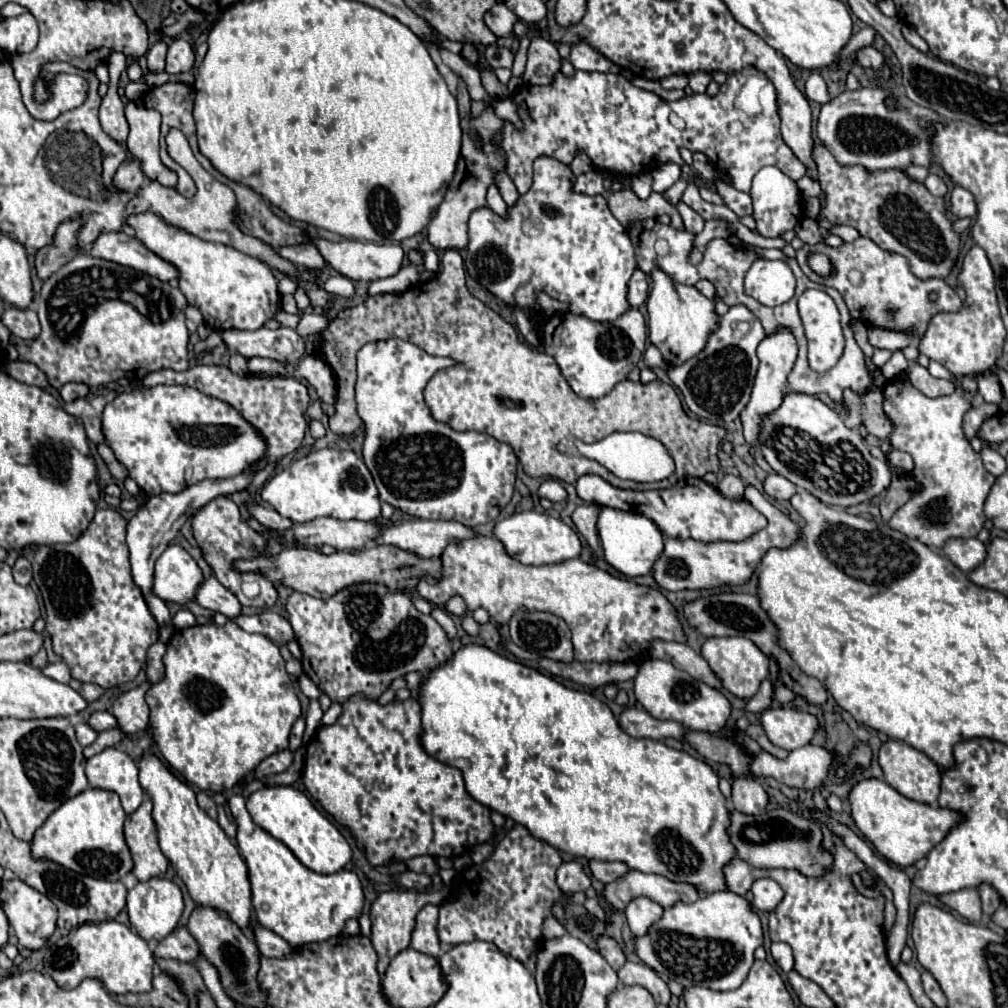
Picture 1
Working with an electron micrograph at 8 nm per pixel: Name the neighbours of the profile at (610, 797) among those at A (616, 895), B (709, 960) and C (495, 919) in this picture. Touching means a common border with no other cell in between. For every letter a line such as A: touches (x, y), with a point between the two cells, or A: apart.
A: touches (667, 878)
B: touches (713, 892)
C: touches (537, 837)

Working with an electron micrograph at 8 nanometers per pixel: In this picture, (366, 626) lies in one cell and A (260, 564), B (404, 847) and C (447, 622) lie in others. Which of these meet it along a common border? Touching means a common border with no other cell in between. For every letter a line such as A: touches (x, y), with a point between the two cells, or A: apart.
A: touches (352, 585)
B: touches (357, 692)
C: touches (441, 627)

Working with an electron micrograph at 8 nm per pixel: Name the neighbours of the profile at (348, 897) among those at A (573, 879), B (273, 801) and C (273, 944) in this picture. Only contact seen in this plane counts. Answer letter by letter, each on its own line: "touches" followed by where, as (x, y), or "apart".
A: apart
B: touches (285, 845)
C: touches (277, 934)

